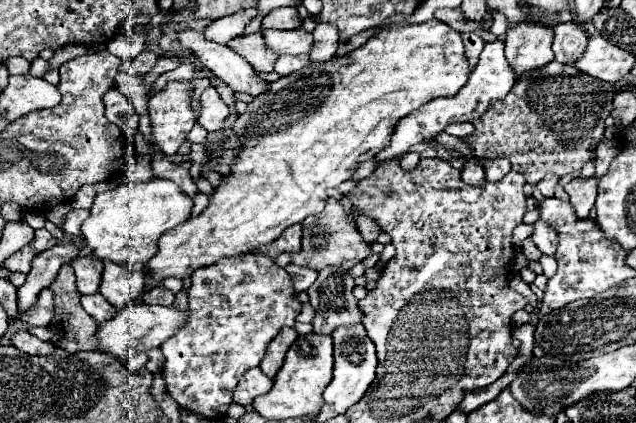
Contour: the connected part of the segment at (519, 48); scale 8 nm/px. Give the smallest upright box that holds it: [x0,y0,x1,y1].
[506,22,554,74]

